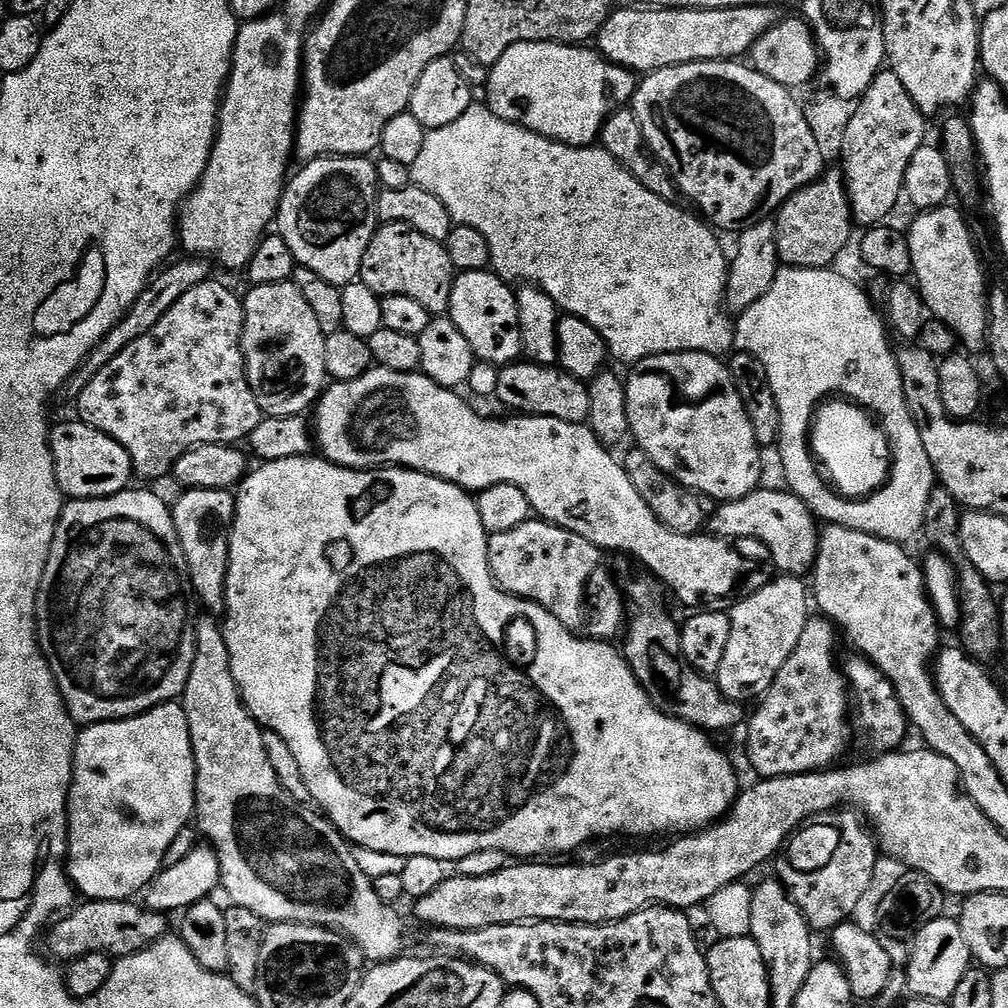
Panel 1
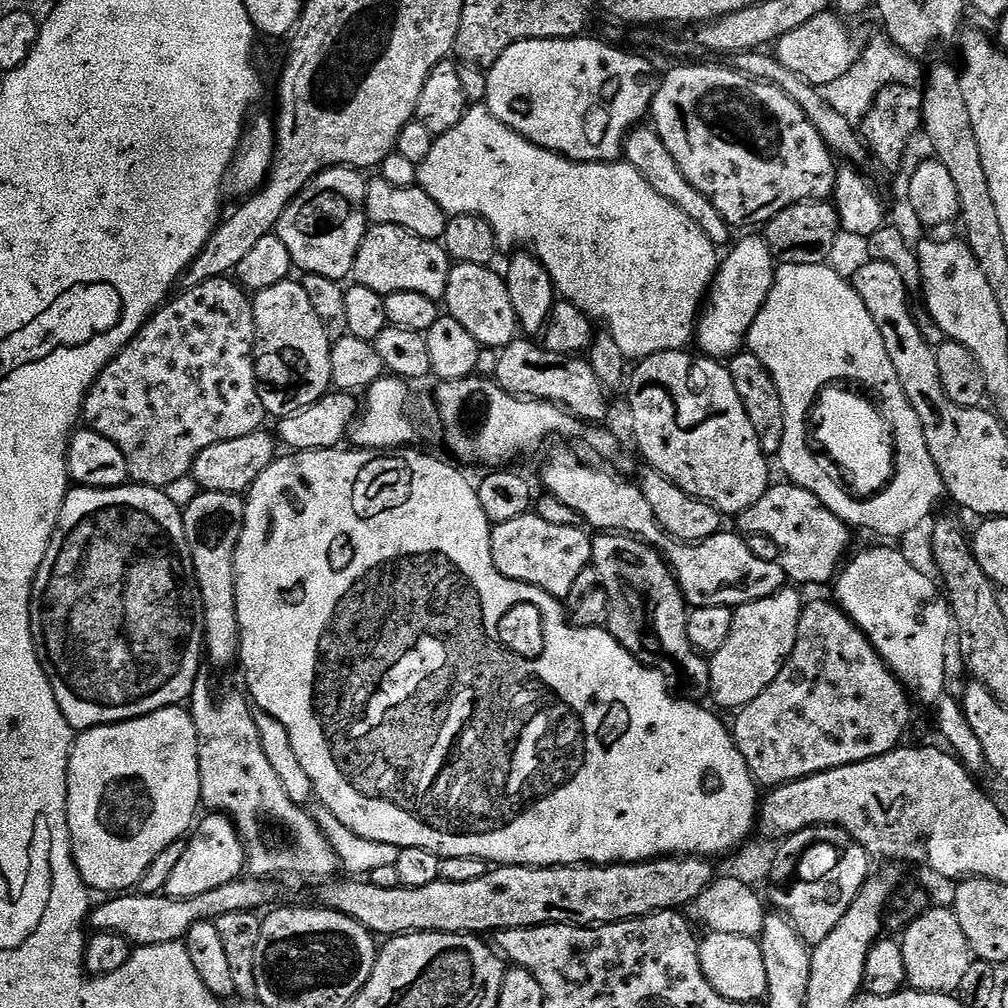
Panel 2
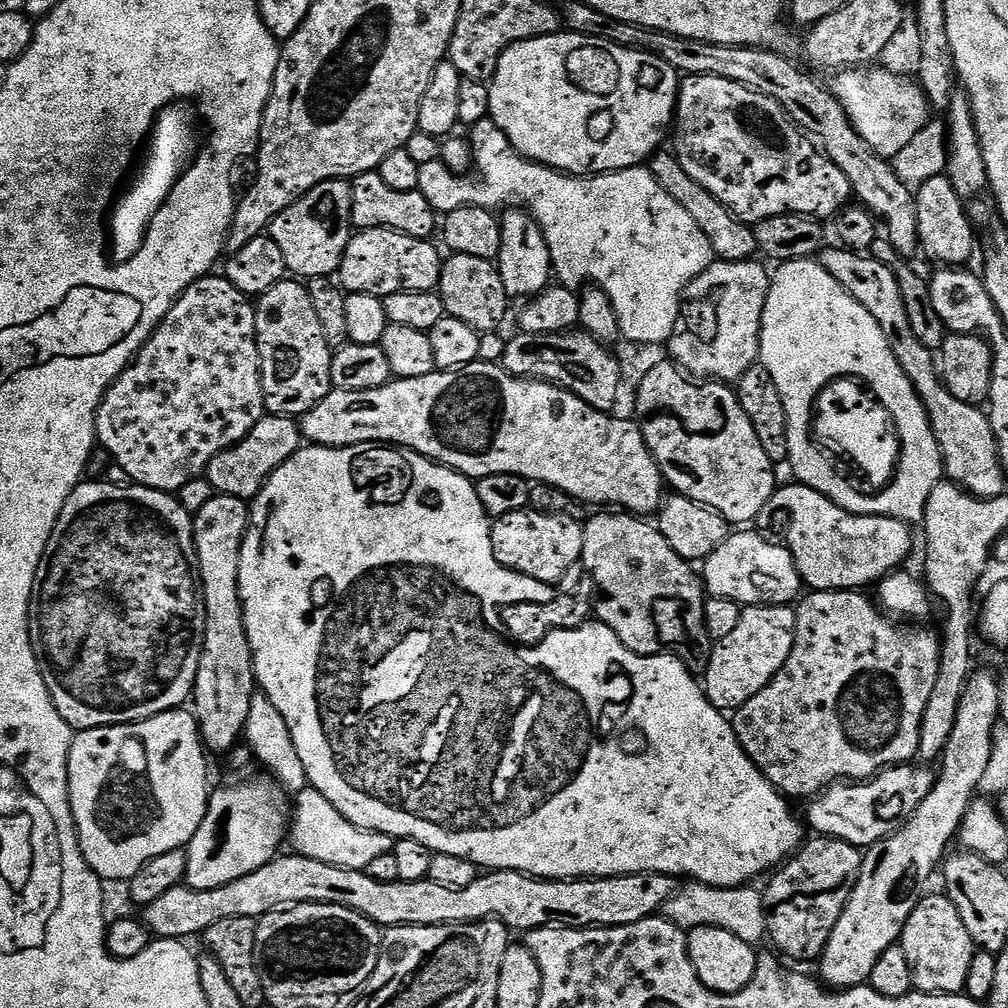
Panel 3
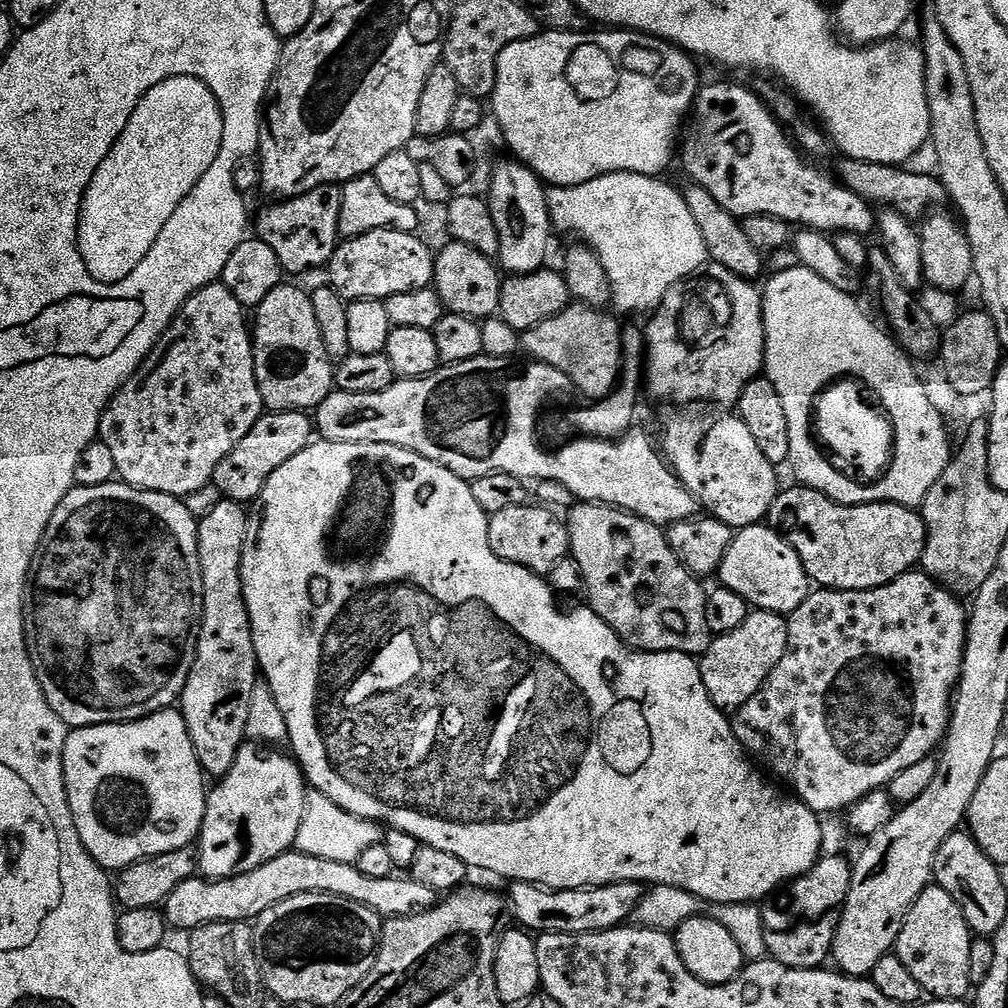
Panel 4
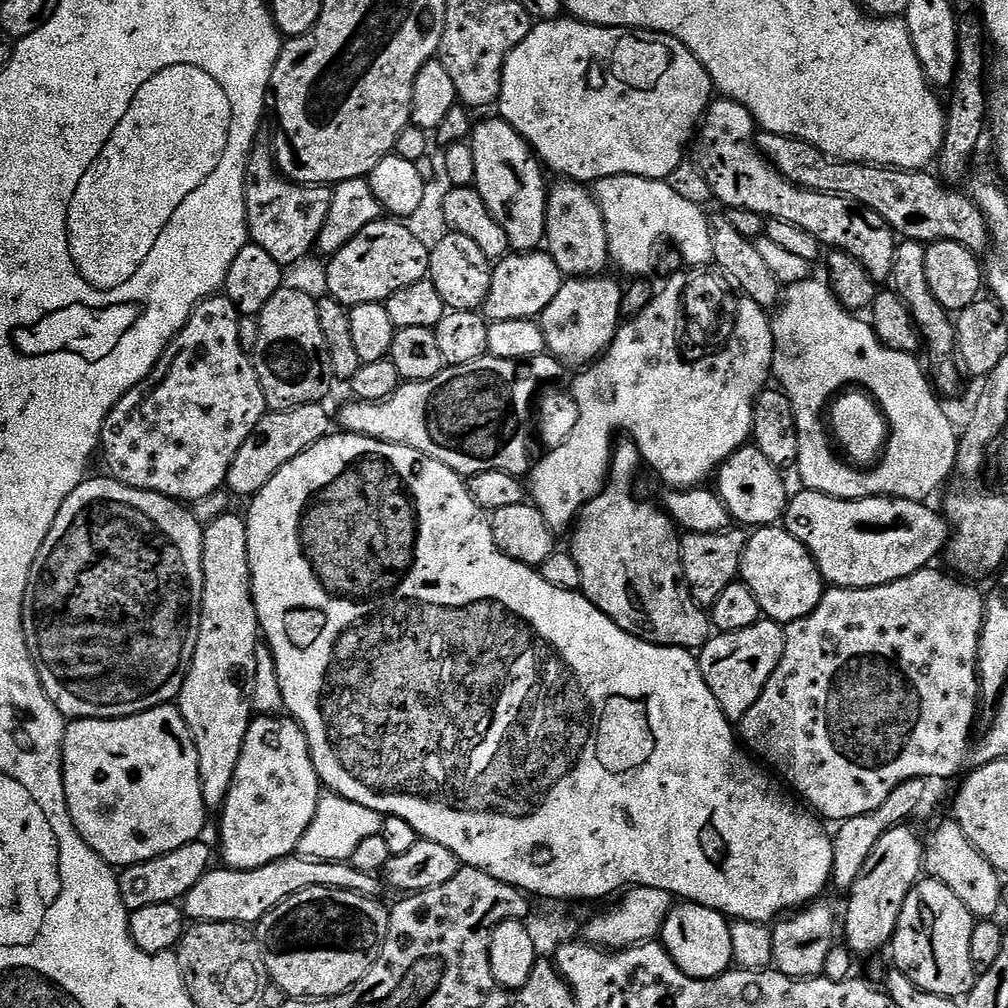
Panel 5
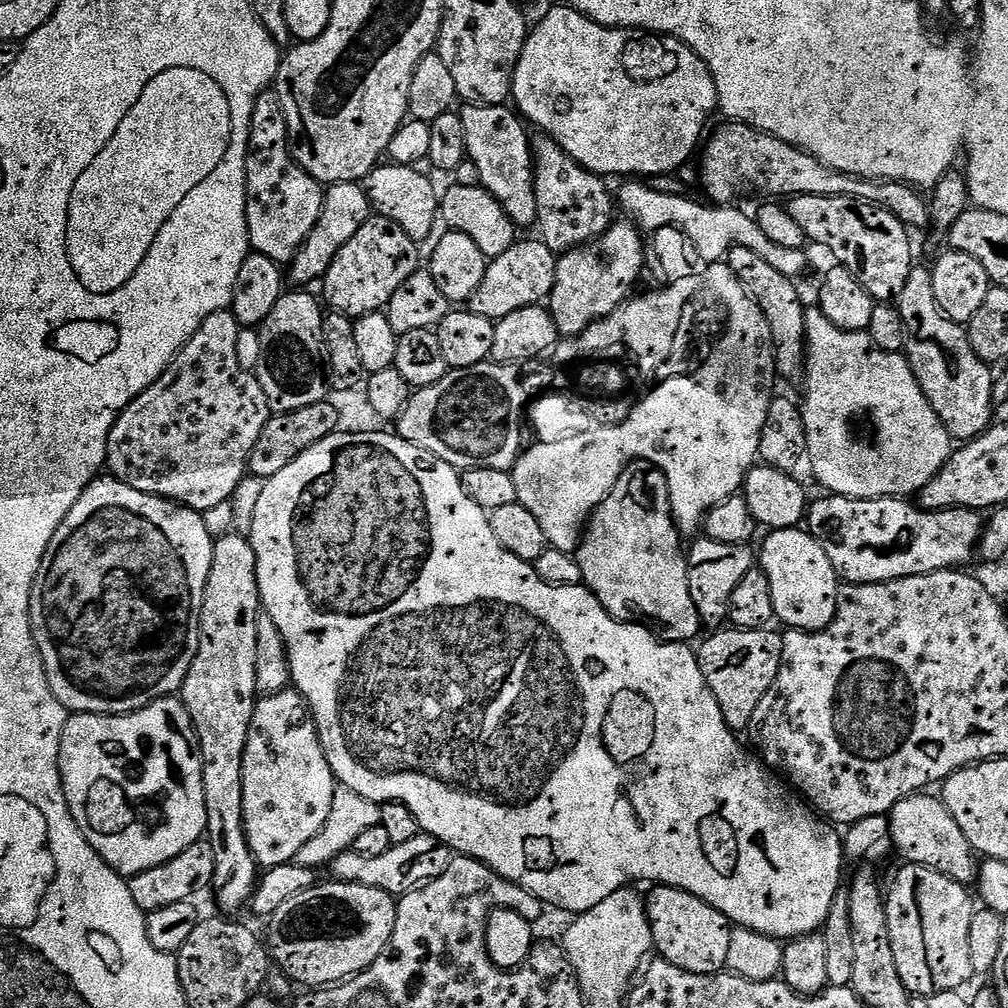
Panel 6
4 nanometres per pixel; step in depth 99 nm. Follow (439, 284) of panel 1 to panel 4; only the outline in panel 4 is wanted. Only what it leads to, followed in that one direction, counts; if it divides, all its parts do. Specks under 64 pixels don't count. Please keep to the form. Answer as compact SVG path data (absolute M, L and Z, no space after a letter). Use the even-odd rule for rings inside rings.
M383 228L370 234L362 234L353 240L336 245L326 272L332 275L331 287L343 300L383 300L394 294L429 287L436 274L436 257L420 241L419 235Z

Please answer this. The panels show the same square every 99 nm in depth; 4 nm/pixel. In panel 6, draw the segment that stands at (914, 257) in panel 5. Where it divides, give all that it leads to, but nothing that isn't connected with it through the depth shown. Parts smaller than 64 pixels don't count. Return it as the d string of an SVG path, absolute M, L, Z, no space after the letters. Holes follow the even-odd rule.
M913 266L902 294L898 294L894 306L902 318L904 327L903 356L908 360L910 370L922 386L922 394L930 402L934 414L946 426L949 436L956 442L975 440L988 431L993 423L992 386L994 375L989 361L978 358L970 346L970 338L965 325L954 322L942 314L938 298L934 298L932 269Z

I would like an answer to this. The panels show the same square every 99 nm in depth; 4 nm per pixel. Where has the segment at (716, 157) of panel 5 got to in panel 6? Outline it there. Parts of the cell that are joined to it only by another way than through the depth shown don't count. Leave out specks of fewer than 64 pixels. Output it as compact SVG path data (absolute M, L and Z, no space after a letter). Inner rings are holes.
M793 196L787 201L786 207L790 218L798 222L800 229L804 231L805 237L816 244L832 251L832 256L839 267L850 270L862 286L872 295L877 302L892 302L898 294L902 294L902 286L906 286L906 278L910 276L910 270L914 266L912 260L912 240L909 229L901 220L894 218L885 208L877 204L871 204L858 198L849 196Z

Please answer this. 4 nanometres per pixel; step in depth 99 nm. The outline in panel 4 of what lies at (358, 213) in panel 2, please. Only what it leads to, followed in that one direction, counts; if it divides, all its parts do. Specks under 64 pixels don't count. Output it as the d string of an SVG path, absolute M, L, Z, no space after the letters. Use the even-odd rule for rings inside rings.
M323 184L314 190L310 190L301 196L290 196L281 199L279 202L272 202L269 208L260 212L260 217L255 217L254 232L274 254L278 254L278 262L282 262L285 273L308 272L311 268L323 269L331 261L332 255L336 252L336 245L341 243L342 237L338 230L338 214L342 211L341 185Z

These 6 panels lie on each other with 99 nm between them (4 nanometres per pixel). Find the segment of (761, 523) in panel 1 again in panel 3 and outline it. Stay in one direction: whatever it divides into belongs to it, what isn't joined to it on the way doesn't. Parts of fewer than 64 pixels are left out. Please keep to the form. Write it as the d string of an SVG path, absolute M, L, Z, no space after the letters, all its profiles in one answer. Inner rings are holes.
M791 482L777 487L776 493L766 502L764 512L777 512L784 516L783 543L790 550L796 563L801 581L809 589L818 592L842 592L845 590L864 590L867 584L879 585L886 576L901 567L900 564L912 552L912 532L909 525L903 524L898 518L889 516L859 516L839 508L830 498L826 498L818 490L808 488L799 482Z

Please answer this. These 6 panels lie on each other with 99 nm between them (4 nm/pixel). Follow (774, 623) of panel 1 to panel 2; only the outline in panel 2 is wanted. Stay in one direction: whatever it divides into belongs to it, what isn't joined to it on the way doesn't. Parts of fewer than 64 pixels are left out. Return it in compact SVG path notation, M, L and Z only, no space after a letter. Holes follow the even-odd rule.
M785 586L780 591L761 600L749 604L741 604L732 613L730 634L718 654L710 657L710 700L717 709L745 708L782 670L782 666L790 658L794 650L794 642L798 638L798 622L802 618L802 610L806 603L792 586Z

